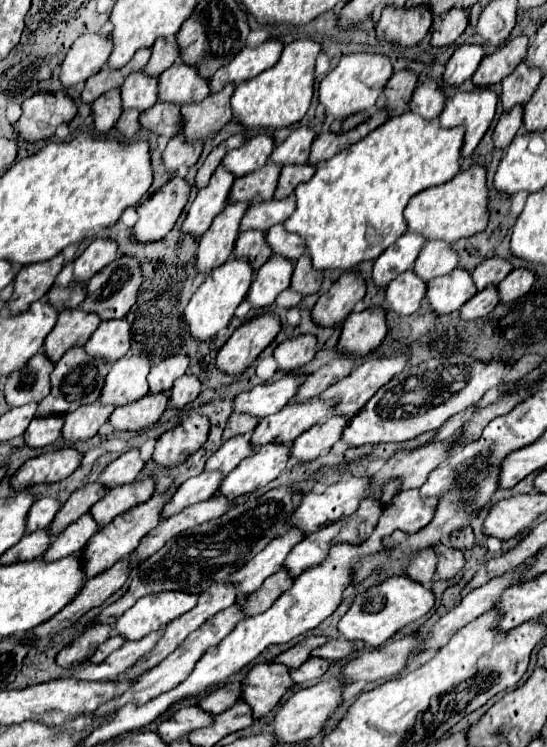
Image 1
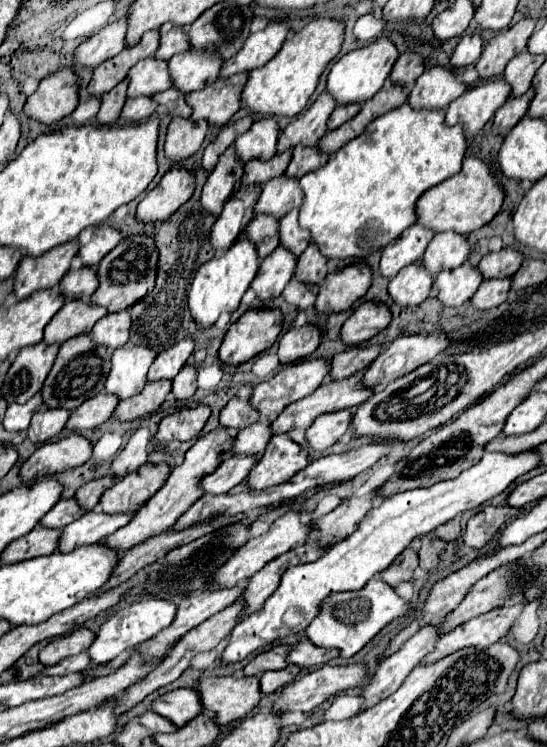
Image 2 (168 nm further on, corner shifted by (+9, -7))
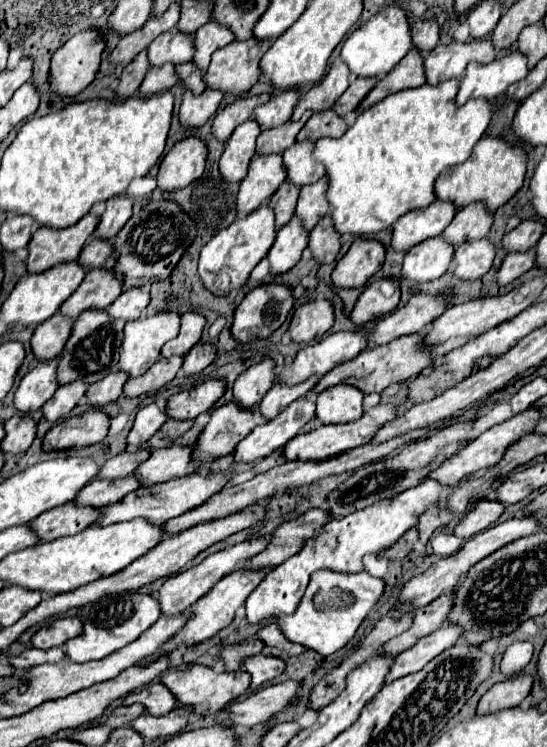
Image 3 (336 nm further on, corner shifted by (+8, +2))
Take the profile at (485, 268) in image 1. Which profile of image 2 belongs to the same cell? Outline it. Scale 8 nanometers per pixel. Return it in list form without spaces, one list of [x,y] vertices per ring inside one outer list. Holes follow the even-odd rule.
[[[503,248],[499,252],[491,252],[491,254],[483,256],[483,260],[479,262],[477,268],[485,280],[511,278],[519,270],[521,262],[523,262],[521,252],[517,252],[513,248]]]

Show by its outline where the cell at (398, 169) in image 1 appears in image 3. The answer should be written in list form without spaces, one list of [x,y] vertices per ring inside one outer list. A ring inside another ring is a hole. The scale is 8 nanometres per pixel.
[[[448,79],[440,85],[424,83],[416,89],[392,93],[380,103],[360,111],[354,125],[342,137],[324,137],[316,141],[314,157],[328,169],[326,175],[330,179],[330,187],[326,199],[334,209],[332,217],[338,233],[352,233],[362,237],[376,235],[378,231],[388,229],[404,213],[418,207],[428,207],[436,199],[434,183],[440,173],[452,165],[464,163],[472,155],[474,145],[484,135],[492,119],[492,107],[488,99],[472,99],[458,107],[458,87],[458,79]]]

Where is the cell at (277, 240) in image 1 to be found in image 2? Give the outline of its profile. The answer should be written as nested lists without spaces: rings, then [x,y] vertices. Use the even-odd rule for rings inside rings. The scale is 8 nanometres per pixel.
[[[297,210],[287,212],[287,216],[279,220],[279,244],[291,250],[295,256],[301,256],[309,246],[309,242],[311,242],[309,232],[299,228],[297,224]]]

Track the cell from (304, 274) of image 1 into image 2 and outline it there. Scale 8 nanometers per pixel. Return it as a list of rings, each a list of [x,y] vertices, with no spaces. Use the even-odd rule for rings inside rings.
[[[309,244],[309,248],[299,256],[295,278],[303,284],[319,284],[327,276],[327,258],[321,256],[317,246]]]

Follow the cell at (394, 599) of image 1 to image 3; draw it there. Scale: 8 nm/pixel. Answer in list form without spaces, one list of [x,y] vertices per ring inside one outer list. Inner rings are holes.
[[[316,571],[296,611],[292,615],[278,615],[278,627],[292,643],[298,643],[326,657],[342,649],[352,639],[356,629],[364,621],[364,615],[370,613],[382,593],[384,581],[368,575],[366,571],[352,575],[338,571]]]

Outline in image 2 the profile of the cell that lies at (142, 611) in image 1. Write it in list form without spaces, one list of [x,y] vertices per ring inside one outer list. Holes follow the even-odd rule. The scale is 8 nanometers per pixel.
[[[157,598],[141,600],[141,602],[135,602],[129,608],[119,610],[113,618],[109,618],[101,624],[101,628],[97,632],[97,640],[87,650],[91,664],[105,664],[125,650],[139,648],[139,644],[151,640],[151,636],[155,636],[155,632],[161,632],[163,628],[167,628],[167,624],[171,624],[171,620],[175,620],[175,612],[177,612],[177,606],[173,602],[157,600]]]

